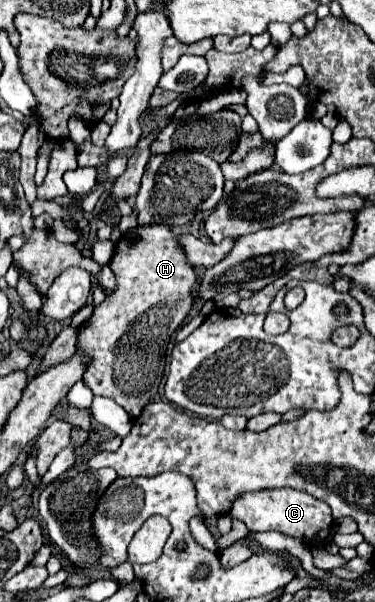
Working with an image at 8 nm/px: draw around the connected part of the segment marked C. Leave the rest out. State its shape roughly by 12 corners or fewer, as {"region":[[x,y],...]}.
{"region":[[261,490],[229,514],[257,532],[309,548],[335,524],[331,508],[299,490]]}

